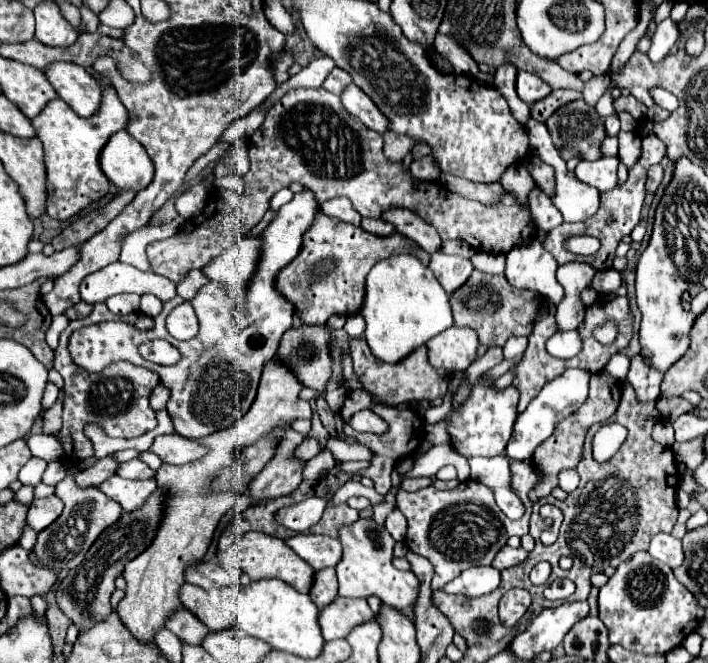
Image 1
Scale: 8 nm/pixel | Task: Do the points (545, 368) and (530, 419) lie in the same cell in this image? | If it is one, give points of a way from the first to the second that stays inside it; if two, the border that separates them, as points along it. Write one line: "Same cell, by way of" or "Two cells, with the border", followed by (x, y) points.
Two cells, with the border (519, 412), (524, 412), (528, 403), (536, 398), (536, 395), (546, 386), (546, 383), (555, 379), (564, 371), (569, 370), (569, 368), (585, 370)

